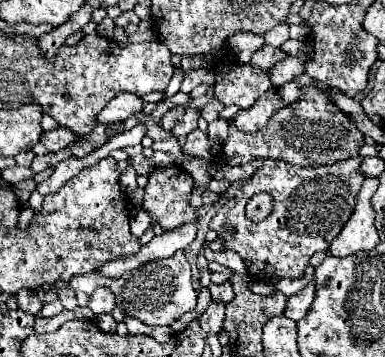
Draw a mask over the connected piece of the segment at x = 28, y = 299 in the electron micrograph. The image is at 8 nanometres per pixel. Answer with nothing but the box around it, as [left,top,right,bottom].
[16,291,42,315]

